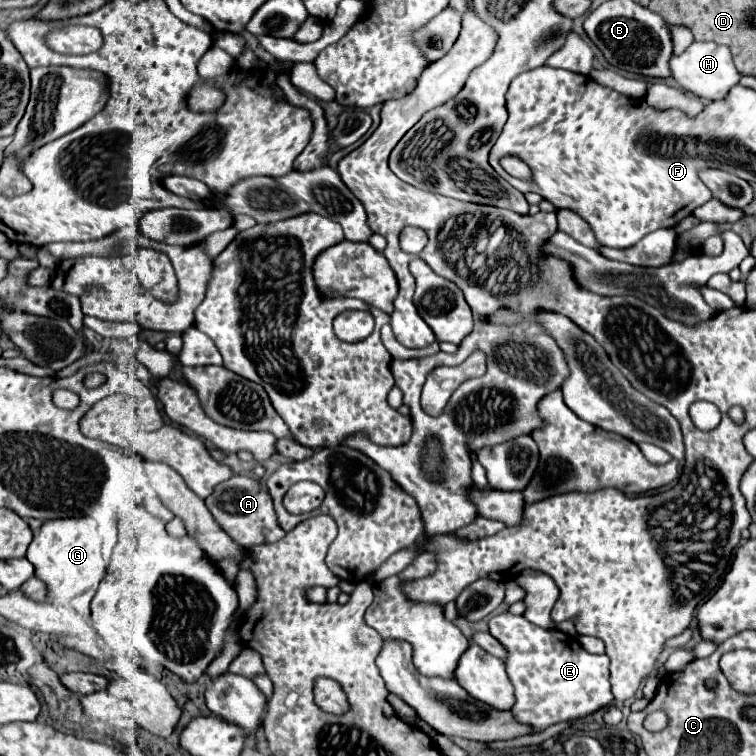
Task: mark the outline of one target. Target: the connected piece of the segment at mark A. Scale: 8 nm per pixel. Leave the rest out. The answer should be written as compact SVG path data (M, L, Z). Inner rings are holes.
M232 476L230 480L218 484L214 492L206 498L206 506L216 518L216 522L222 526L230 538L240 544L240 548L250 548L254 544L270 544L278 542L286 536L286 532L280 528L276 520L276 510L272 504L272 496L266 490L266 486L258 480L252 480L248 476Z

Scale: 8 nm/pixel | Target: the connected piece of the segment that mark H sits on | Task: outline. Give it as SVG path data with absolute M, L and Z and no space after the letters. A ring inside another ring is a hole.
M694 42L684 54L672 56L670 60L670 70L672 78L688 92L696 94L698 98L704 100L724 100L728 96L730 88L740 82L740 72L734 66L730 48L716 44L716 42Z

